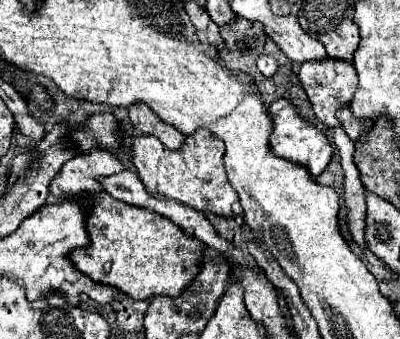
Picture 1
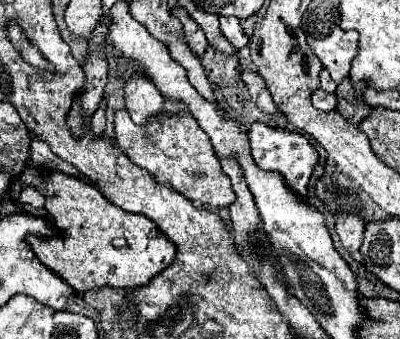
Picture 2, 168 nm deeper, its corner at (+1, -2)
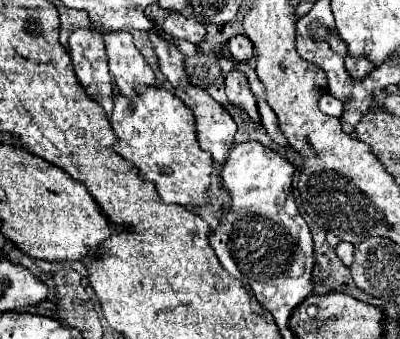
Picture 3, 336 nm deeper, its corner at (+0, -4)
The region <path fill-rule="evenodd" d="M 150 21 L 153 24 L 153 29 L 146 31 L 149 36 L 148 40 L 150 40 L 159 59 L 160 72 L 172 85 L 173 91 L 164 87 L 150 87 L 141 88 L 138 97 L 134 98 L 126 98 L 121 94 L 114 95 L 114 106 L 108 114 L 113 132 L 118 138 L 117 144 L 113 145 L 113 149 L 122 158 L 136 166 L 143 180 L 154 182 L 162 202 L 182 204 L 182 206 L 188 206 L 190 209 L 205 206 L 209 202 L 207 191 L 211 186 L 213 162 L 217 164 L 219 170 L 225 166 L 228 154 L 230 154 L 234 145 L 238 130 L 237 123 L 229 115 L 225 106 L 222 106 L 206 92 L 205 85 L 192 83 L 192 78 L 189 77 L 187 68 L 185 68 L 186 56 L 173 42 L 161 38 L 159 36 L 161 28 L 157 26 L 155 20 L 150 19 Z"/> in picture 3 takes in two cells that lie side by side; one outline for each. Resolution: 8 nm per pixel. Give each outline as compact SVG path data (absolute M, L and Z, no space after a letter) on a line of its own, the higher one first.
M150 19L153 24L153 29L146 31L152 44L152 48L159 59L158 64L160 72L165 76L166 80L172 85L173 92L177 97L181 98L184 105L191 110L195 118L197 127L197 138L199 140L199 146L204 152L208 152L211 155L211 159L219 170L225 166L225 162L228 160L228 154L234 145L234 139L238 130L235 119L229 115L225 106L222 106L217 100L214 100L209 93L206 92L205 85L198 85L192 83L192 78L187 74L187 68L185 68L185 58L183 52L177 48L173 42L165 40L159 36L161 28L157 26L155 20Z
M150 87L141 88L138 97L126 98L117 94L113 100L114 106L108 116L113 132L118 138L117 144L113 145L115 152L132 162L143 180L154 182L162 202L182 204L190 209L205 206L209 202L207 191L211 186L213 160L211 155L199 146L194 115L181 98L164 87Z

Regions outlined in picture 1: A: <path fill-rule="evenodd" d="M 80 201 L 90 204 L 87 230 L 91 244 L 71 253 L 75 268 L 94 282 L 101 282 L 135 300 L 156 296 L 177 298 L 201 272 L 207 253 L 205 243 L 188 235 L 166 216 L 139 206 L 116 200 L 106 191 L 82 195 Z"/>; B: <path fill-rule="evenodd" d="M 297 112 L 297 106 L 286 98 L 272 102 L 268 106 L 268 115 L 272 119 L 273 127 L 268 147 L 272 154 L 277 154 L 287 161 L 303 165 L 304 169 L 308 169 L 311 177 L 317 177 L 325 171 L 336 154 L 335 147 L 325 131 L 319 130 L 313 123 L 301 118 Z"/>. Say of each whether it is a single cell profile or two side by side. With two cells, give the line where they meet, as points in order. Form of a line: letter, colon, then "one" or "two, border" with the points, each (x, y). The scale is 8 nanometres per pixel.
A: one
B: one

